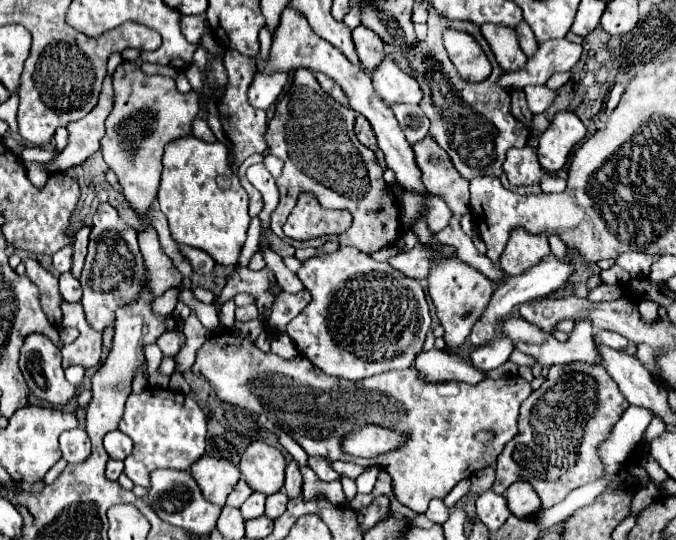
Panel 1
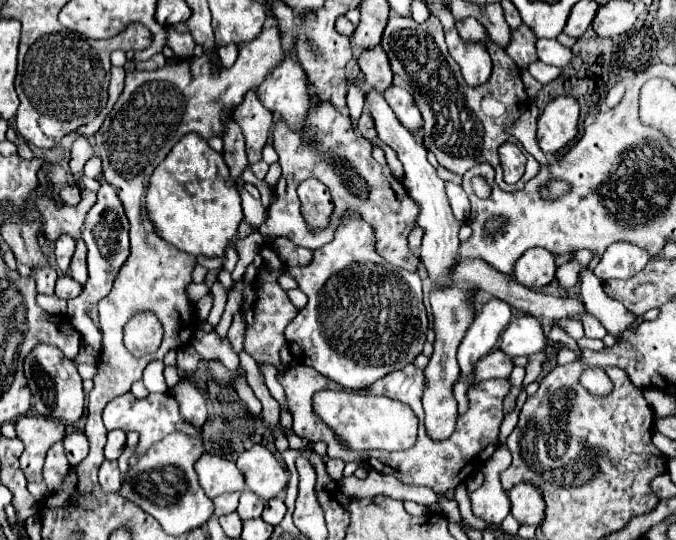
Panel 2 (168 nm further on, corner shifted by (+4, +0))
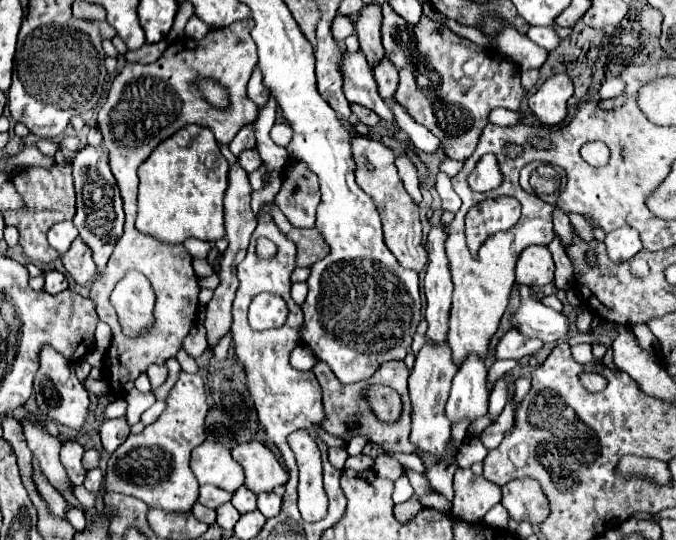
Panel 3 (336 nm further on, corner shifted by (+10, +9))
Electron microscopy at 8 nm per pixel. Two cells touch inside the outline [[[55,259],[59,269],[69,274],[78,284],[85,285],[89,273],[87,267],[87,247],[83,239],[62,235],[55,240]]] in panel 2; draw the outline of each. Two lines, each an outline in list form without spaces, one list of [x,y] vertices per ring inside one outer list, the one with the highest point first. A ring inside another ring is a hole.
[[[62,235],[55,240],[55,259],[57,266],[63,272],[69,273],[69,266],[76,248],[77,239],[70,235]]]
[[[77,239],[68,274],[80,285],[85,285],[88,281],[87,247],[83,239]]]

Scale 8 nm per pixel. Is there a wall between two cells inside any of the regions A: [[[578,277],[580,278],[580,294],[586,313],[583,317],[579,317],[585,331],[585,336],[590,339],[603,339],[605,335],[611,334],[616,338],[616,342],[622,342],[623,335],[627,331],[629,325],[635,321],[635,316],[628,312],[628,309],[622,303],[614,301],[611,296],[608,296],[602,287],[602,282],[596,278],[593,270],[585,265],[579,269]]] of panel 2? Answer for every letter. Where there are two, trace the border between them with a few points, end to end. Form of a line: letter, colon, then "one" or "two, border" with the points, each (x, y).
A: two, border (586, 313), (593, 315), (607, 332)

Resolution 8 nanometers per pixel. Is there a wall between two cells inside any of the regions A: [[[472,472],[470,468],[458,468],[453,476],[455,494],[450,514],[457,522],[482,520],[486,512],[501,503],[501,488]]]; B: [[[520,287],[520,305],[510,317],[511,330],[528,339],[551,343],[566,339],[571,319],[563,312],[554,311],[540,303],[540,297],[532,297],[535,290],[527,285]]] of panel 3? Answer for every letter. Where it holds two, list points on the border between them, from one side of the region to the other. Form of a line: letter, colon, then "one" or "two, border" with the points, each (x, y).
A: one
B: one

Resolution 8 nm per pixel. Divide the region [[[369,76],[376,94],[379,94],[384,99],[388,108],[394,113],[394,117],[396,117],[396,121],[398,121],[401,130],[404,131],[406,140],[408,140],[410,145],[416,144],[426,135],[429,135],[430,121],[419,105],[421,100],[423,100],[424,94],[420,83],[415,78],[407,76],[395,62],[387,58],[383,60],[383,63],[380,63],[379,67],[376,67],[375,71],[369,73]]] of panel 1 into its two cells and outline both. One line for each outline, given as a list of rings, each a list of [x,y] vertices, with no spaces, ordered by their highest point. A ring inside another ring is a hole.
[[[385,58],[369,76],[376,94],[379,94],[385,103],[419,105],[423,100],[420,83],[402,72],[391,59]]]
[[[387,103],[388,108],[394,113],[401,130],[404,131],[406,140],[410,145],[422,140],[429,135],[430,121],[424,115],[420,105],[405,103]]]

